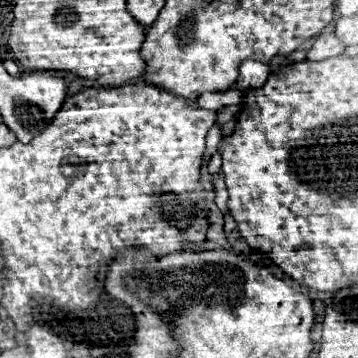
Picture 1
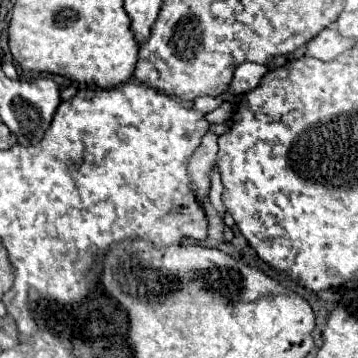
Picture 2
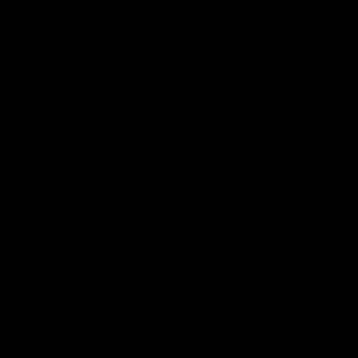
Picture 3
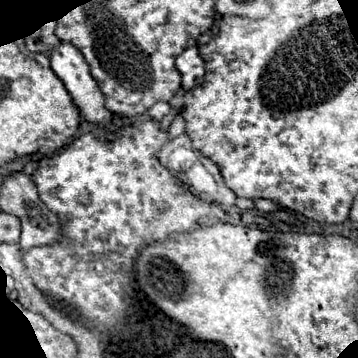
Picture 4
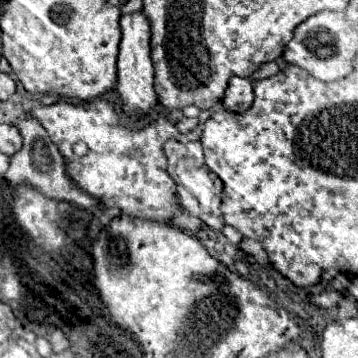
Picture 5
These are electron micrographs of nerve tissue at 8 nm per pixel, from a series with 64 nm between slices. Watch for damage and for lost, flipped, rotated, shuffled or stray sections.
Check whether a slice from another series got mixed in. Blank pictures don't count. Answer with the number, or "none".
none

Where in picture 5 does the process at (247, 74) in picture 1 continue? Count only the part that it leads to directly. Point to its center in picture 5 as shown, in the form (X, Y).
(239, 97)

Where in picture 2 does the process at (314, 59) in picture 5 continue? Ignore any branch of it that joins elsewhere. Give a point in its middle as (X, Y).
(328, 44)

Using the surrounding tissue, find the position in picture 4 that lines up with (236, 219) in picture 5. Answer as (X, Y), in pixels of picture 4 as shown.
(248, 187)

